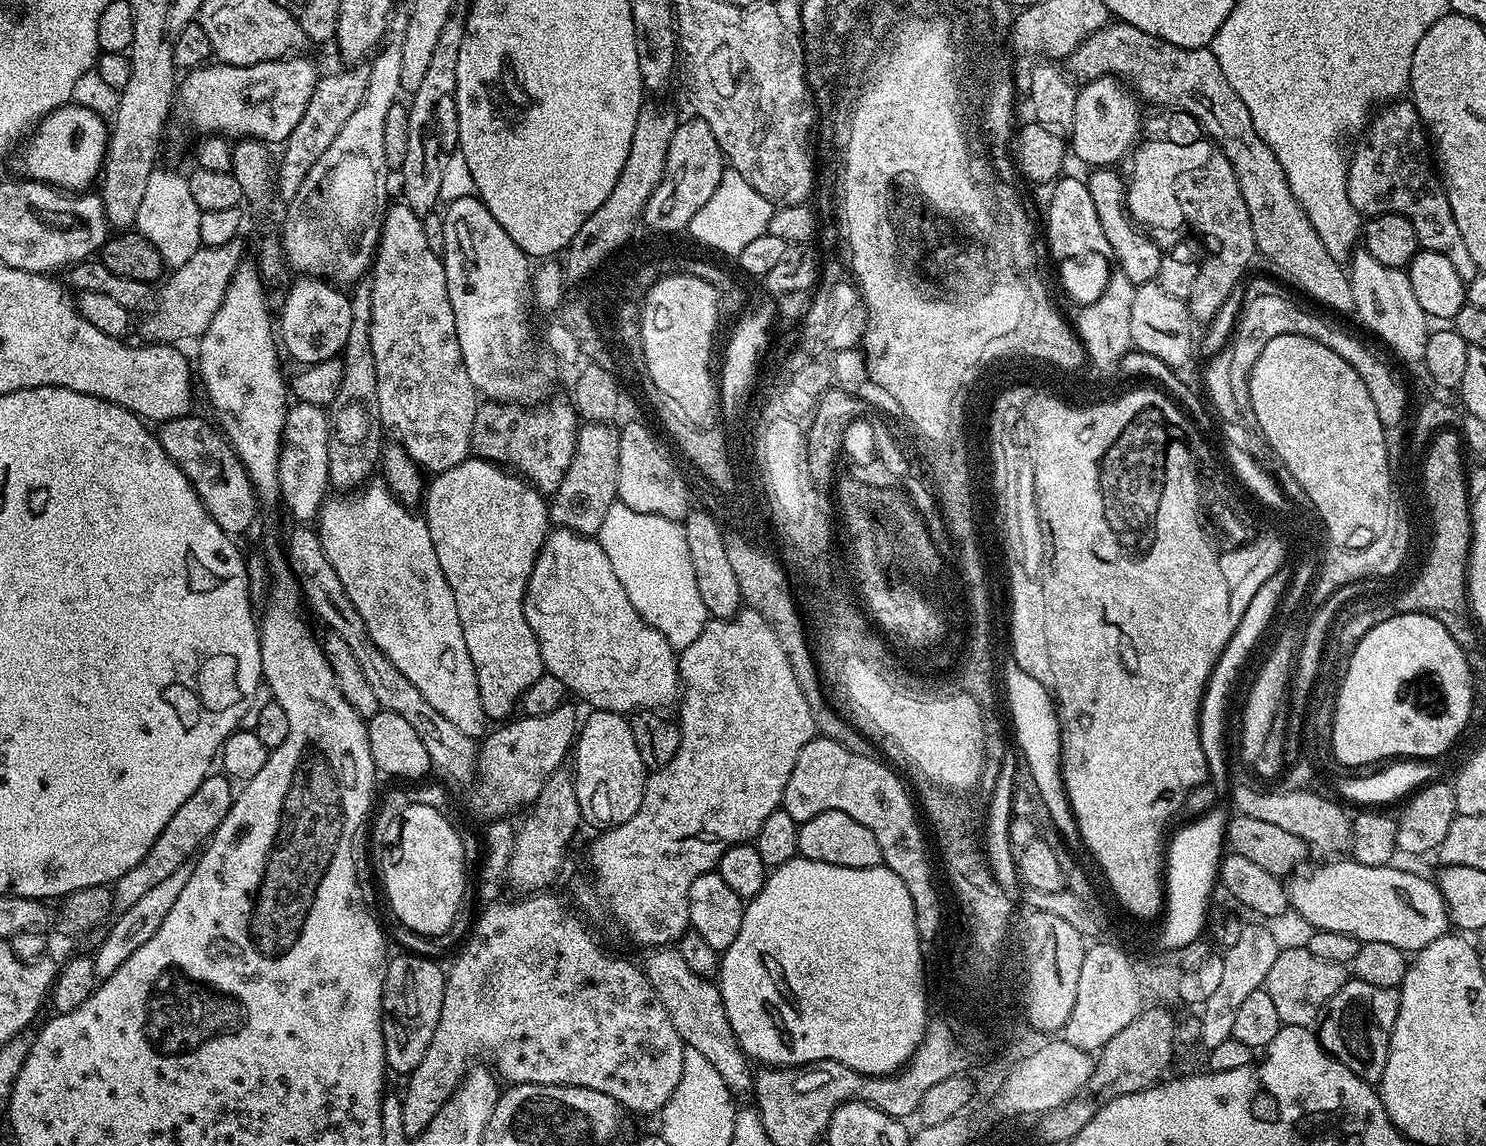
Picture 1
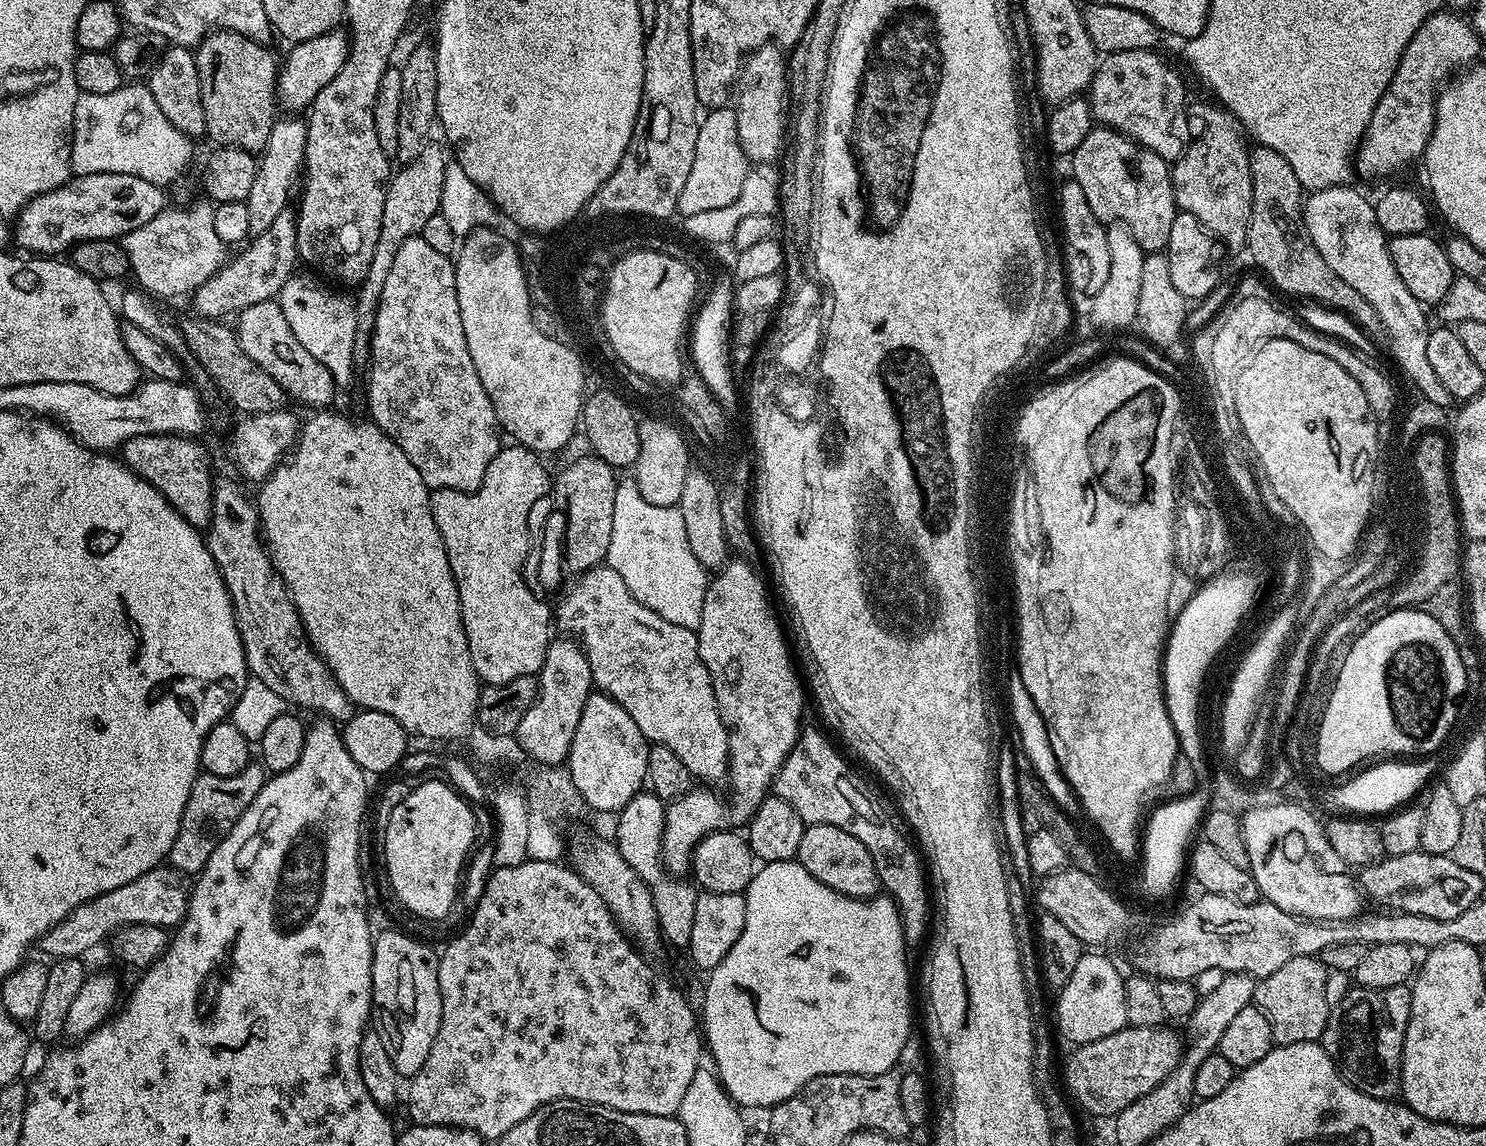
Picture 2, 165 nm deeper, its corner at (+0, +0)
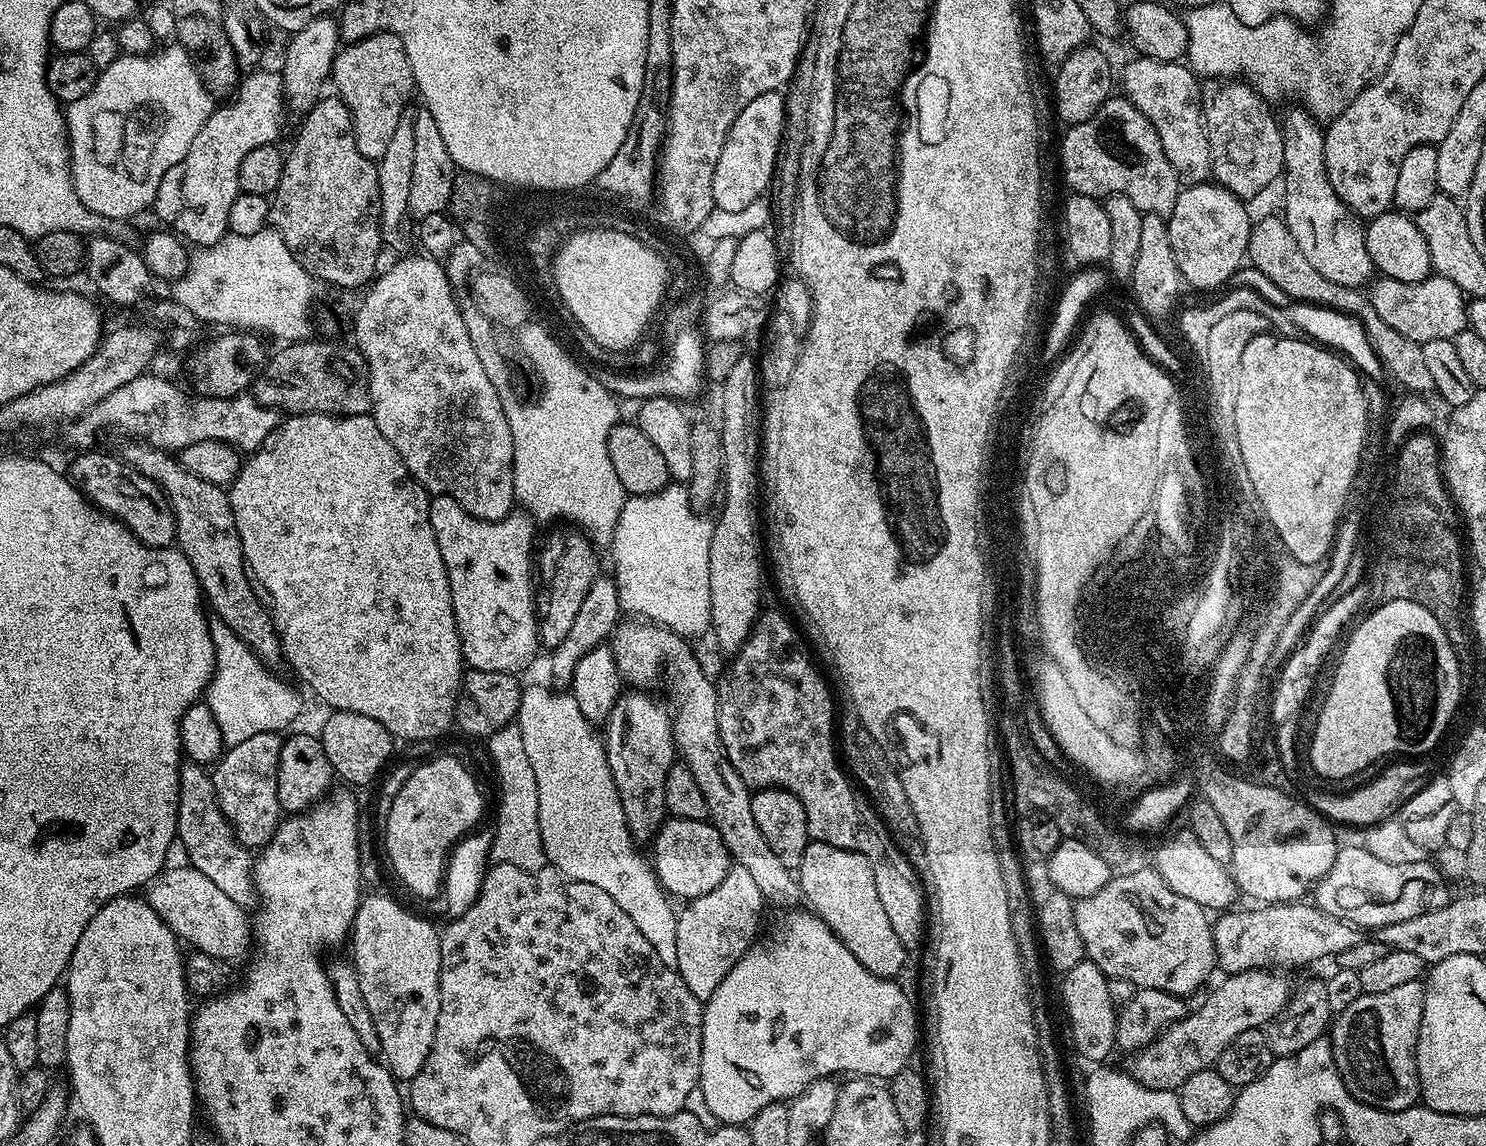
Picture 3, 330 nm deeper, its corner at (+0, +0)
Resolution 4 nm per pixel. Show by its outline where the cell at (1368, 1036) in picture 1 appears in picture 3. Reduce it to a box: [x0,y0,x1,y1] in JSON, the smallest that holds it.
[1330,980,1423,1112]

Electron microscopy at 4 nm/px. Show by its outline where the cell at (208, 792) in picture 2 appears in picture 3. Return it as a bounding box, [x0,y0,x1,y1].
[211,732,284,850]

